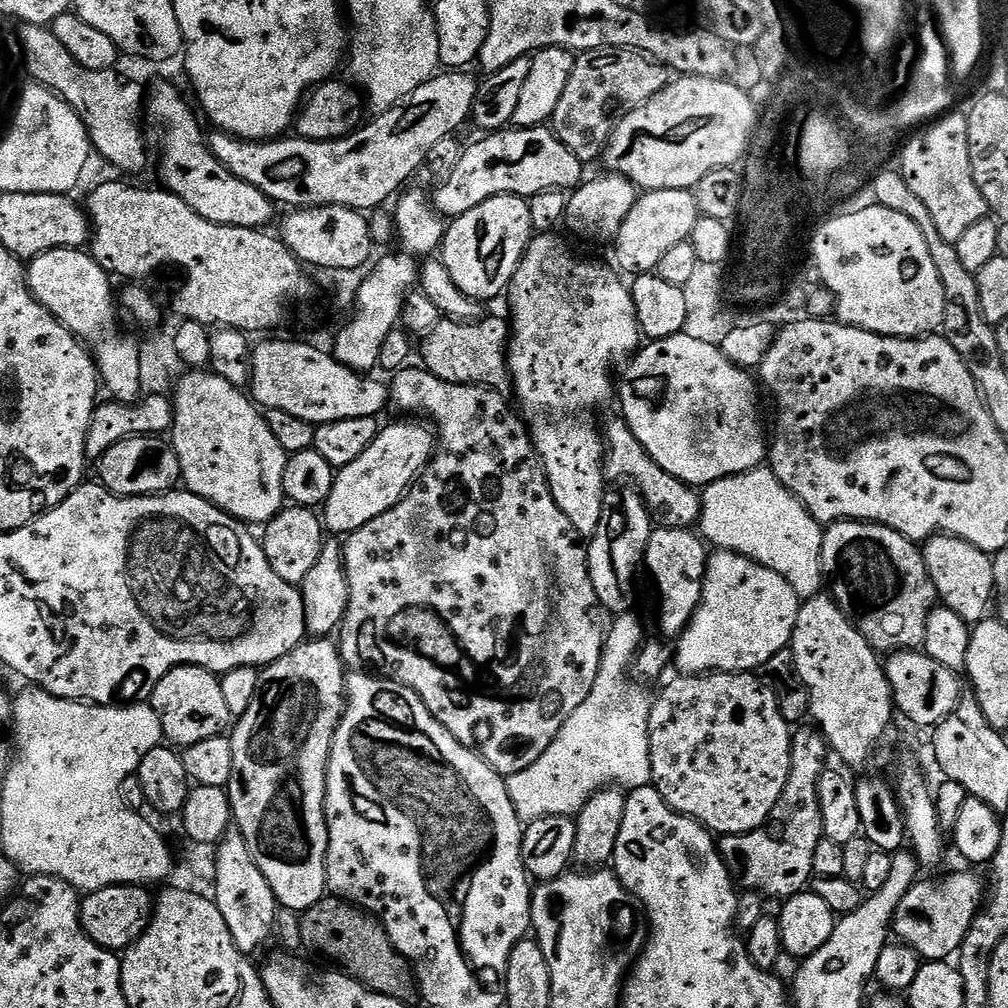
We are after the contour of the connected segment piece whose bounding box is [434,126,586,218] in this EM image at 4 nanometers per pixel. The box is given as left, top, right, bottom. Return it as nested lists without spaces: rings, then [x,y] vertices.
[[[551,127],[517,128],[497,130],[472,144],[460,156],[445,184],[434,192],[434,207],[441,216],[455,218],[482,206],[495,196],[522,196],[531,198],[546,190],[572,190],[585,179],[585,165],[562,141]]]

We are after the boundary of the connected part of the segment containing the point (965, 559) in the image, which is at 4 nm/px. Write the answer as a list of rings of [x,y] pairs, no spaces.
[[[943,534],[930,536],[923,541],[922,551],[939,603],[954,610],[954,614],[958,614],[958,618],[965,620],[969,626],[975,626],[985,619],[993,607],[996,591],[992,556],[962,538]]]

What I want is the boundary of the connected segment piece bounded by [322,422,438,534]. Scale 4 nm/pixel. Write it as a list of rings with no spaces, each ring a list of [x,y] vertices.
[[[420,422],[404,423],[408,424],[388,424],[385,428],[383,425],[374,442],[370,442],[370,446],[350,462],[350,466],[336,472],[330,498],[322,505],[322,523],[329,533],[357,532],[366,526],[366,522],[378,518],[378,514],[386,514],[386,510],[393,508],[408,493],[417,476],[432,461],[438,447],[433,429]]]

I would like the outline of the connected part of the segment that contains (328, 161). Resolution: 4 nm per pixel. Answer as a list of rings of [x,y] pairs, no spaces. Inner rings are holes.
[[[440,74],[427,80],[395,108],[379,113],[375,117],[377,120],[369,119],[357,132],[351,132],[341,140],[243,140],[229,132],[216,130],[207,137],[208,146],[218,162],[222,162],[226,170],[230,170],[230,174],[234,174],[242,182],[250,182],[250,186],[262,190],[262,194],[266,194],[277,205],[289,204],[287,207],[292,210],[326,206],[376,210],[384,206],[388,199],[391,201],[409,183],[407,180],[423,166],[424,159],[431,154],[432,148],[438,147],[451,132],[458,131],[467,122],[472,99],[475,96],[477,99],[478,96],[477,89],[475,92],[471,78],[464,76],[468,74],[444,75],[448,76]]]

